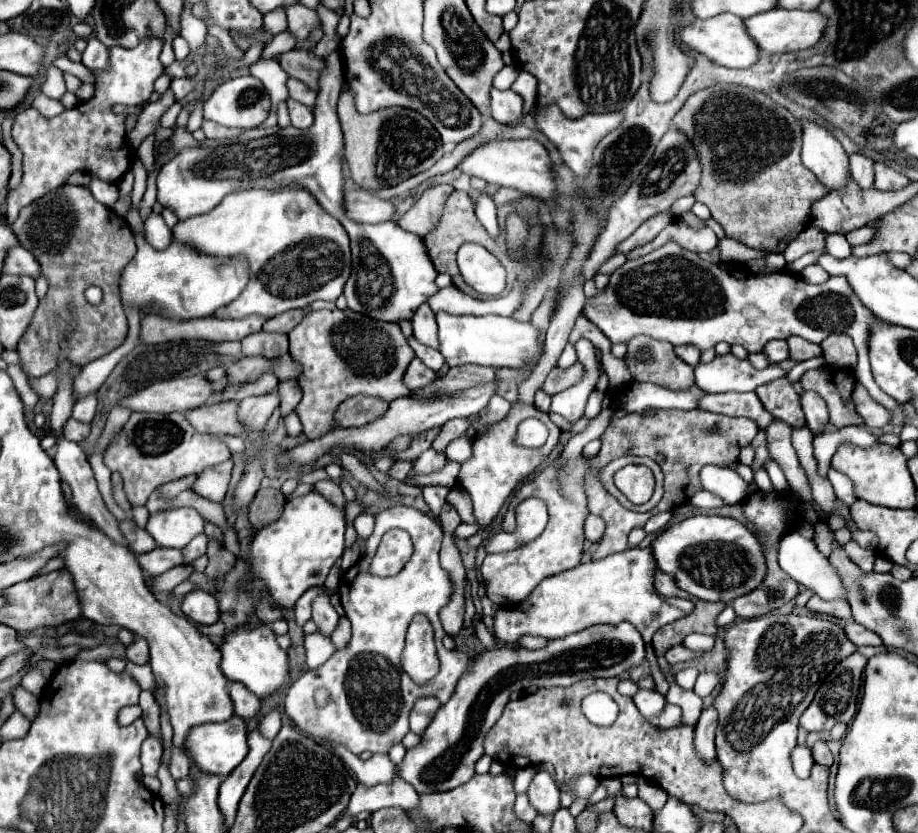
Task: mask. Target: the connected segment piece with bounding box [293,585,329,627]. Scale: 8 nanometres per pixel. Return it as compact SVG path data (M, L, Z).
M319 585L319 587L311 587L309 591L305 591L303 595L301 595L301 599L295 603L295 607L293 607L293 613L295 613L295 621L297 621L297 625L301 627L305 621L309 621L309 617L311 617L311 601L319 595L319 593L329 593L329 589L325 587L325 585Z

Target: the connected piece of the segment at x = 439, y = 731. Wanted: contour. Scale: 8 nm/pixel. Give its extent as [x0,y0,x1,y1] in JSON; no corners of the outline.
[399,623,645,793]

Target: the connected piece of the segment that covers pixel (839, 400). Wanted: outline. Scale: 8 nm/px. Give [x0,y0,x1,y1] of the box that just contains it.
[799,365,865,429]

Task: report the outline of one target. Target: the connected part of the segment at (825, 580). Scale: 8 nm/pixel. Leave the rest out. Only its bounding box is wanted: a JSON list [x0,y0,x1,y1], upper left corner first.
[779,531,847,601]

